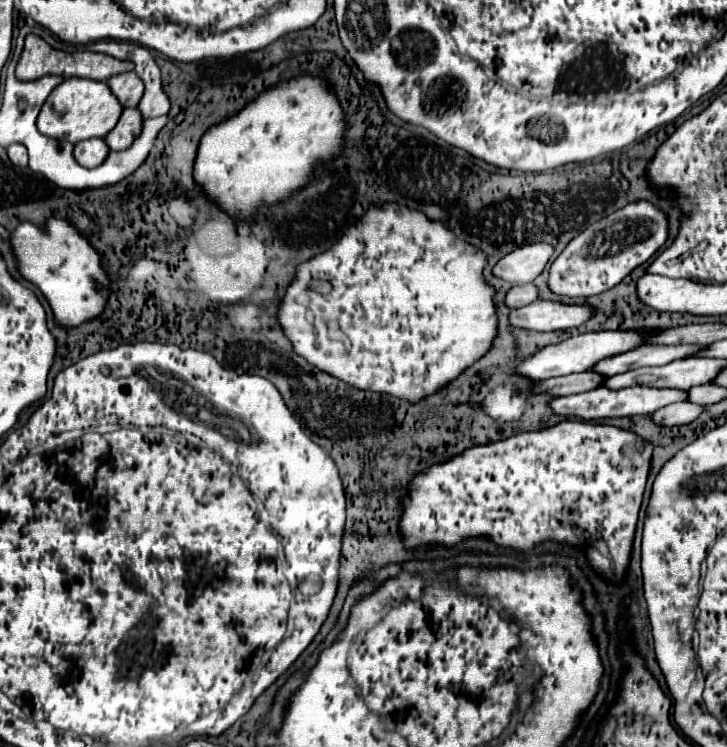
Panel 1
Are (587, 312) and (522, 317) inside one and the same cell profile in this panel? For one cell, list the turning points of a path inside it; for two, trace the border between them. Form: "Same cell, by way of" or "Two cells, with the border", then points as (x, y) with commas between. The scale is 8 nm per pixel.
Same cell, by way of (555, 314)

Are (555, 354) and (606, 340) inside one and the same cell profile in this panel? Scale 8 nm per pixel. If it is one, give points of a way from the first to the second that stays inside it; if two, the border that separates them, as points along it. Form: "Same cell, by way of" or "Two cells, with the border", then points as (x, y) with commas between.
Same cell, by way of (580, 353)

